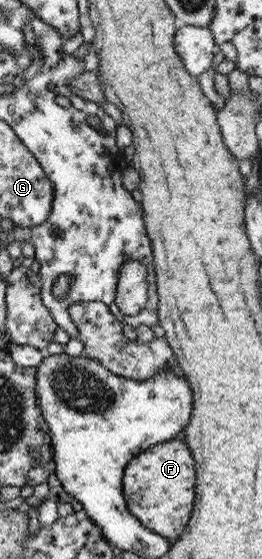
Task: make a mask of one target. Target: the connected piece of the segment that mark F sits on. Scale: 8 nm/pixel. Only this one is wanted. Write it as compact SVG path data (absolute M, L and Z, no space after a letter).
M175 438L151 445L128 461L122 475L122 497L128 505L126 509L144 528L169 540L175 540L183 532L194 499L194 463L186 447L185 442Z

